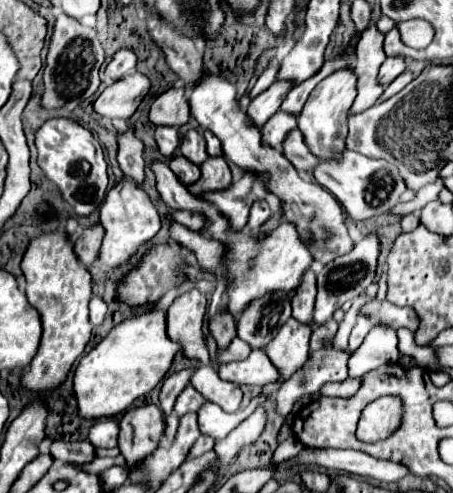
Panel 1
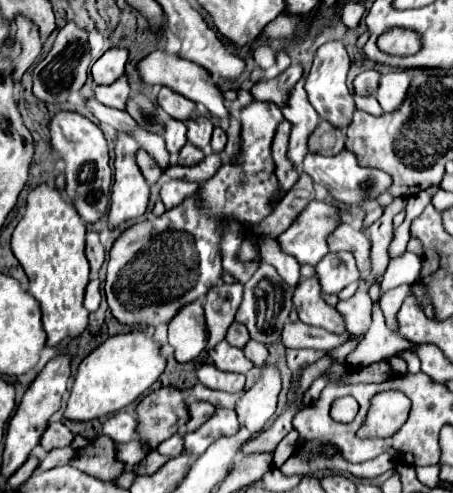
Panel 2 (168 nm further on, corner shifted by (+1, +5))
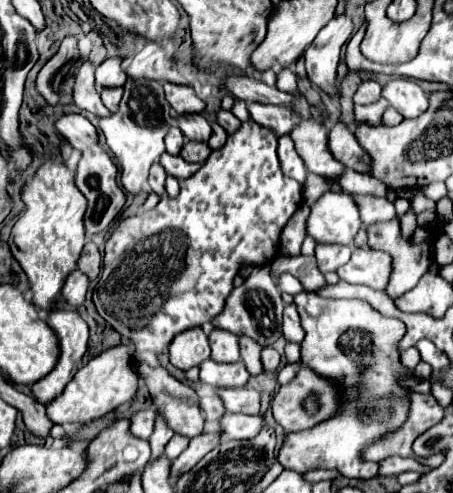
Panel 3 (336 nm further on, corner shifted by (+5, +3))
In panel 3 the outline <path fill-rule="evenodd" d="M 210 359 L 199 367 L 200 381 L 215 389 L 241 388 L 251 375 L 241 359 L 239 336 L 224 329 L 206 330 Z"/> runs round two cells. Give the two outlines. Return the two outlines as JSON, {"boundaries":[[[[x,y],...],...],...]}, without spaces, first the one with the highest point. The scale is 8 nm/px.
{"boundaries":[[[[224,329],[206,330],[214,362],[231,363],[241,360],[239,336]]],[[[208,359],[199,369],[200,381],[215,389],[241,388],[251,378],[242,359],[231,363],[214,362]]]]}

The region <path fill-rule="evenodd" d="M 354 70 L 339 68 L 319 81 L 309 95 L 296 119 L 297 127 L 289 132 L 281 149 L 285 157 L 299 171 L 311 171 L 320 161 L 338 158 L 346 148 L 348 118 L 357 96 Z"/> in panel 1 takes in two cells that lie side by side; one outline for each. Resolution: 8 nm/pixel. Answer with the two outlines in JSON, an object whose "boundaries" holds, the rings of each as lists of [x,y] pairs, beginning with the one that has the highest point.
{"boundaries":[[[[346,68],[334,70],[317,83],[296,119],[297,128],[303,132],[305,143],[312,153],[320,158],[320,161],[338,158],[346,148],[348,118],[357,96],[356,83],[354,70]]],[[[297,127],[289,132],[281,149],[288,161],[299,171],[311,171],[320,163],[320,158],[309,149],[303,132]]]]}

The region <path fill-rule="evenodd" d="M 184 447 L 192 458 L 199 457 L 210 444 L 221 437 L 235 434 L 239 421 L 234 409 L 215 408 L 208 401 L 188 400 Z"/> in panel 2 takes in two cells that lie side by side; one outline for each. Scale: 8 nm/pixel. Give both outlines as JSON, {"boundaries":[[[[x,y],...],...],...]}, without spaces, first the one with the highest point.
{"boundaries":[[[[194,399],[188,400],[187,408],[189,417],[184,427],[187,433],[196,431],[215,412],[215,407],[208,401]]],[[[215,408],[215,412],[196,431],[185,433],[184,447],[192,458],[199,457],[210,444],[221,437],[235,434],[239,429],[239,421],[234,409]]]]}

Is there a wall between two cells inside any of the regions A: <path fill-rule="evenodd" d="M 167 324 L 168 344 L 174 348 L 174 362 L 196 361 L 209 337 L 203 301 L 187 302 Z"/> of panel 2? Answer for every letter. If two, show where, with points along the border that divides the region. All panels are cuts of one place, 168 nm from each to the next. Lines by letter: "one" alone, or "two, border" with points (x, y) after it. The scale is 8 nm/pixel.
A: one

